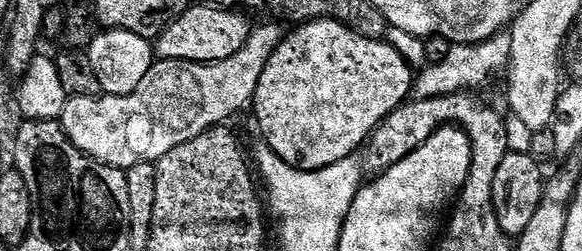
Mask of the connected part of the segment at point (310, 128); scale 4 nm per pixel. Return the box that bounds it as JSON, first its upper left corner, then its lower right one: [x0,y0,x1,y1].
[251,18,415,172]

